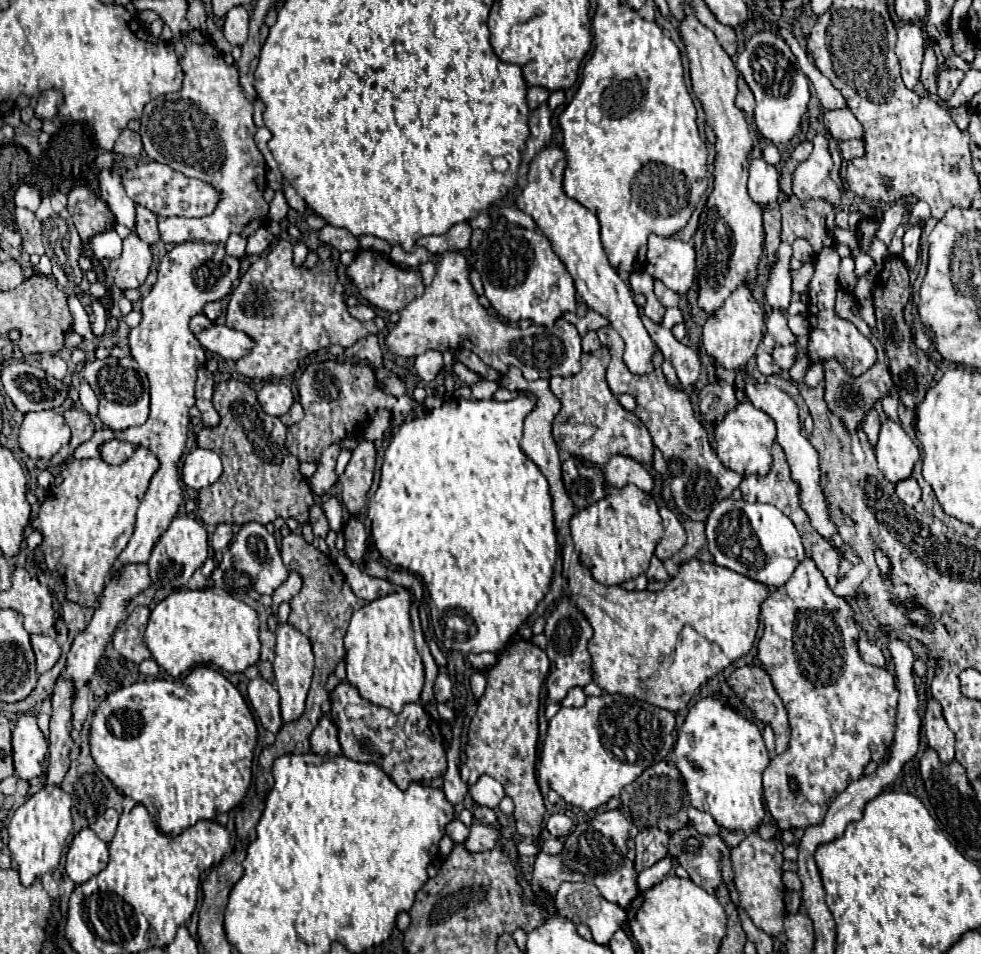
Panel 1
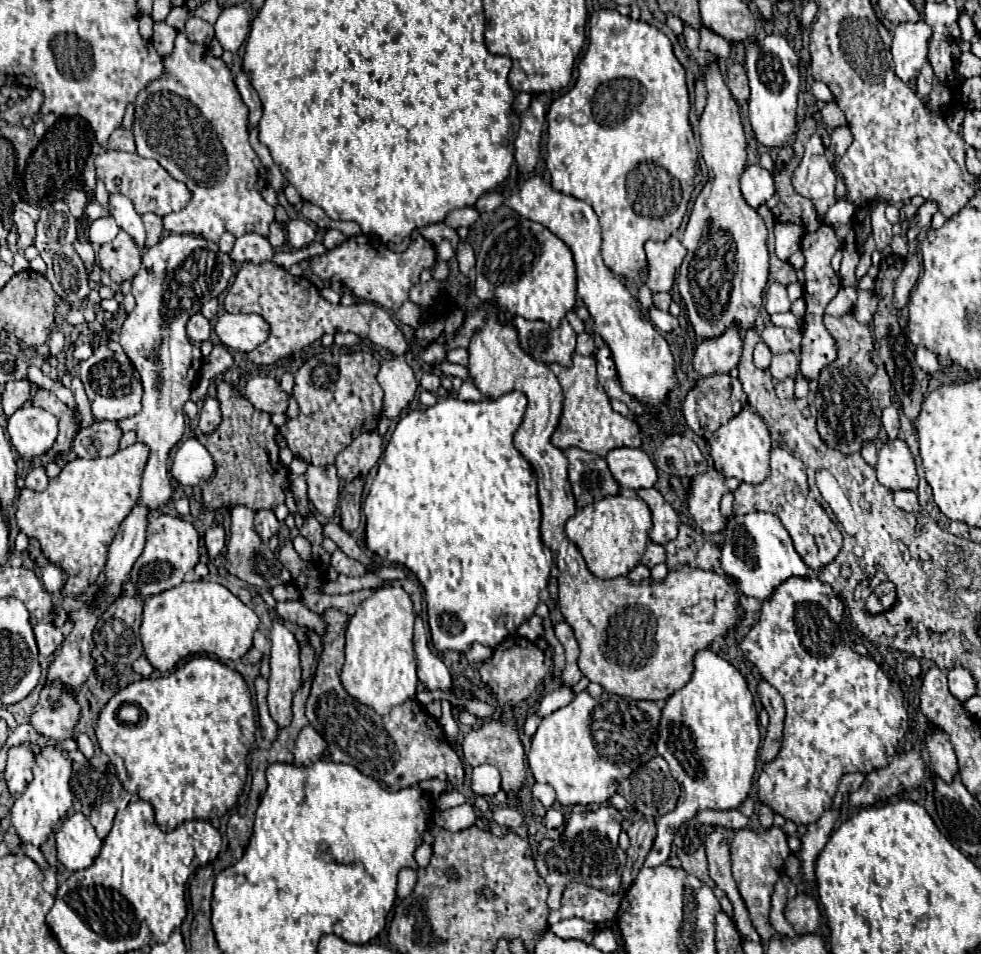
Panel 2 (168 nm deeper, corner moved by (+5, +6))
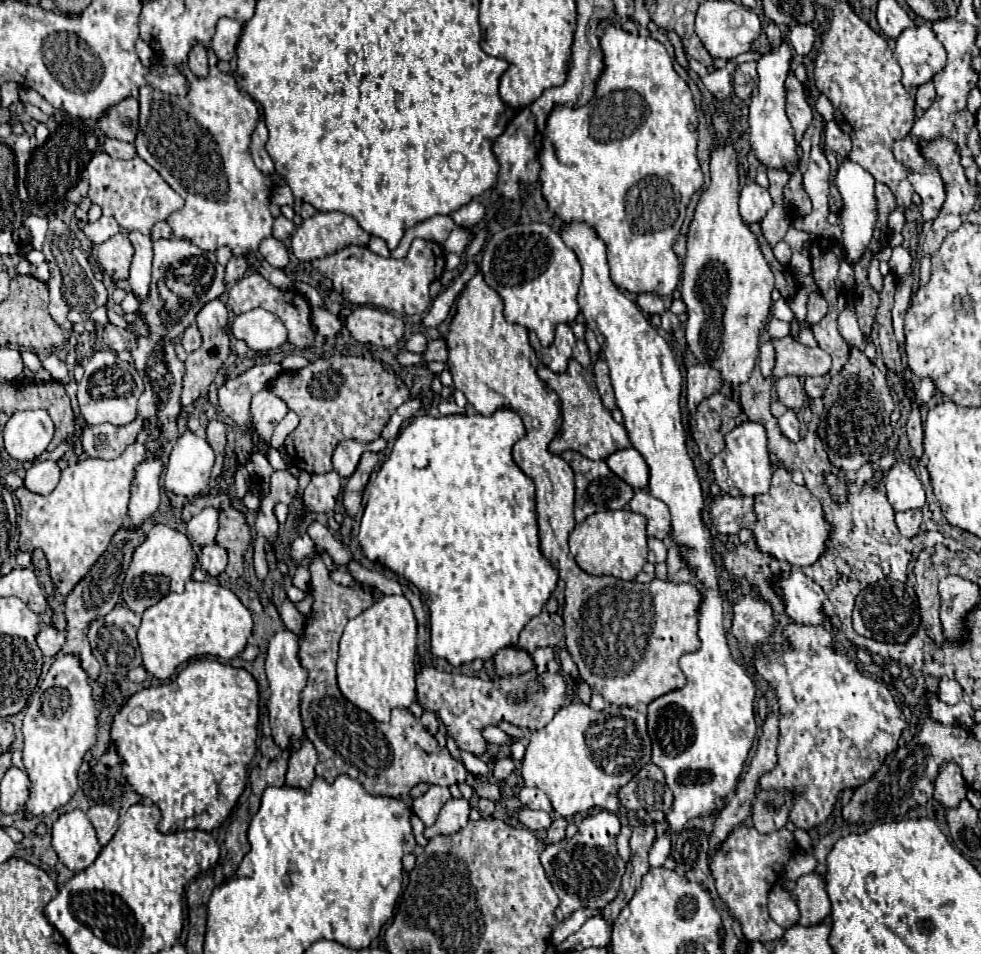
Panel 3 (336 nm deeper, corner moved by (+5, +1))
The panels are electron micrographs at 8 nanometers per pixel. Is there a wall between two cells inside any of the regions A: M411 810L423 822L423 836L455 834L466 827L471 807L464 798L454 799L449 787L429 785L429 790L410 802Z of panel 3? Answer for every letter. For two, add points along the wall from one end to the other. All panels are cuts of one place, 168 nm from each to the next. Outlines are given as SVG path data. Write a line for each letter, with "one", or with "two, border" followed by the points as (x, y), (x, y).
A: two, border (452, 798), (439, 810), (433, 824), (425, 828)

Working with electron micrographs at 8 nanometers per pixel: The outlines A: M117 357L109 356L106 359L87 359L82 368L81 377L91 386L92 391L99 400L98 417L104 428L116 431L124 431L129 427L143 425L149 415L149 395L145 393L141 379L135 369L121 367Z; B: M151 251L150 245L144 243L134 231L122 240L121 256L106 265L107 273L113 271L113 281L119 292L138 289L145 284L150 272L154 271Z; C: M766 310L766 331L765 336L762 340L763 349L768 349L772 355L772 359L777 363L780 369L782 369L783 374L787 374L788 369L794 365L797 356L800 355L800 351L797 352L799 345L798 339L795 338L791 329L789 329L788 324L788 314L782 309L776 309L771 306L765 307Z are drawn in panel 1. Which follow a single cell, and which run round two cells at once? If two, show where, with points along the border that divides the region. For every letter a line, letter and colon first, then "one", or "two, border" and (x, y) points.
A: one
B: one
C: two, border (796, 344), (777, 345), (769, 351)

